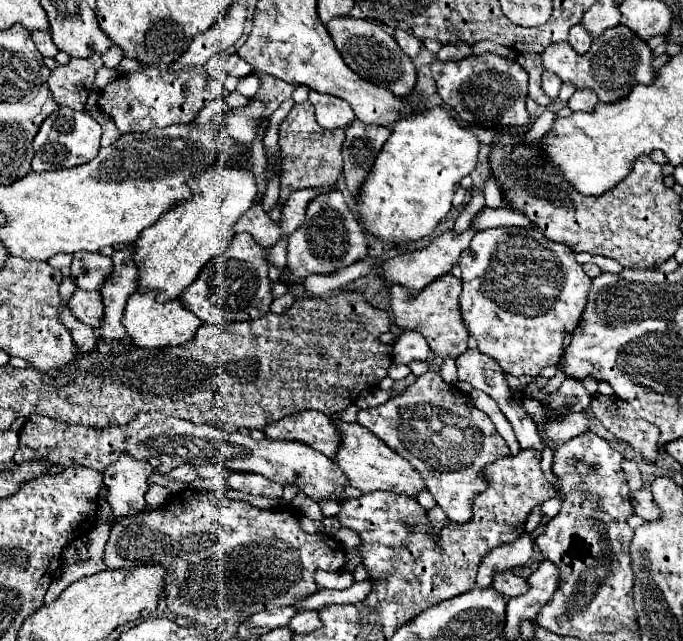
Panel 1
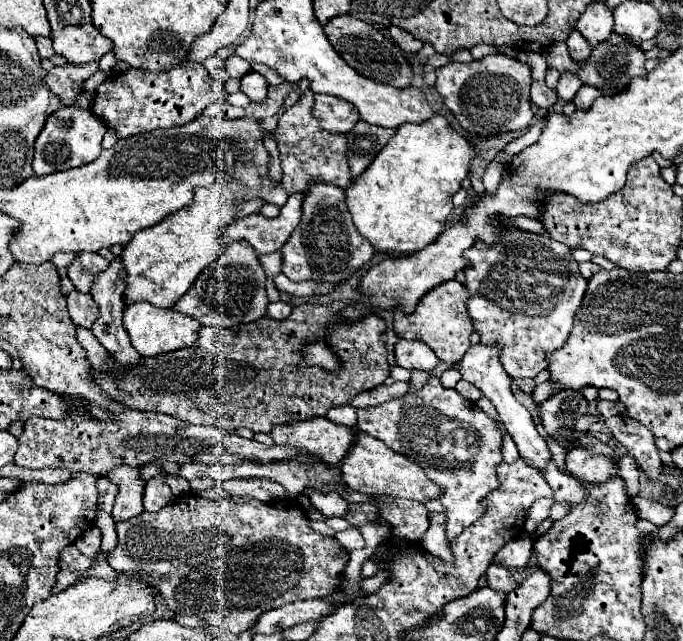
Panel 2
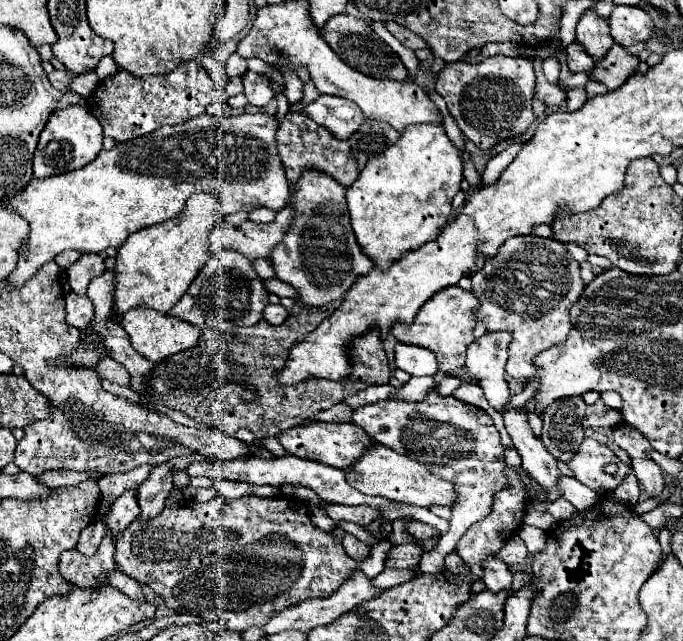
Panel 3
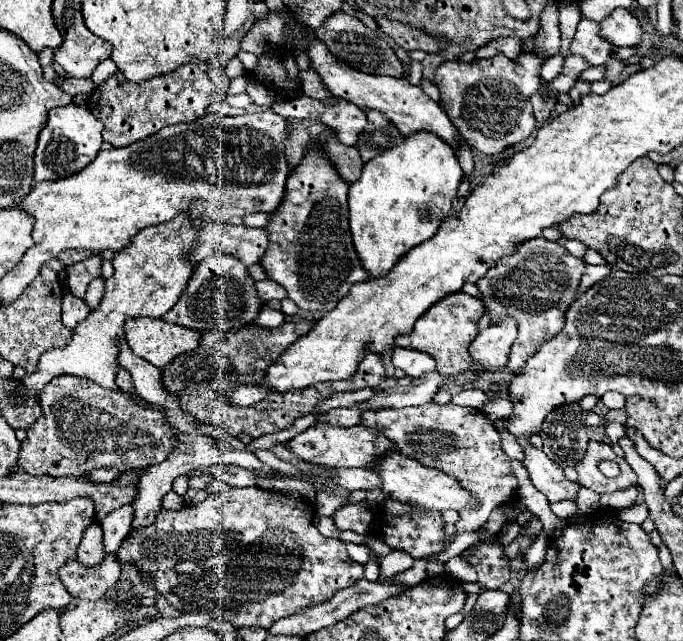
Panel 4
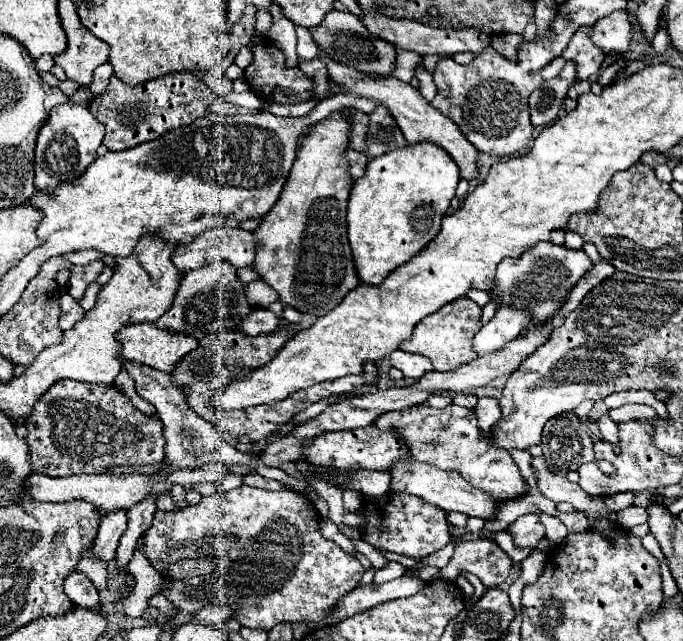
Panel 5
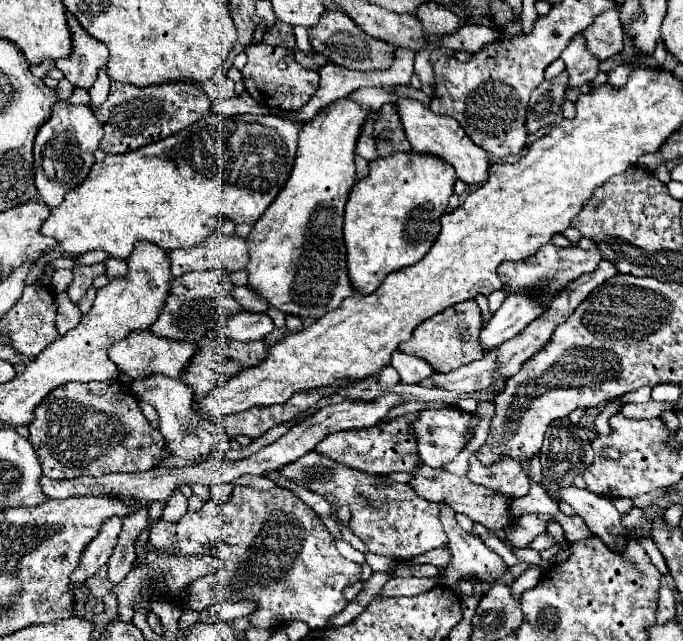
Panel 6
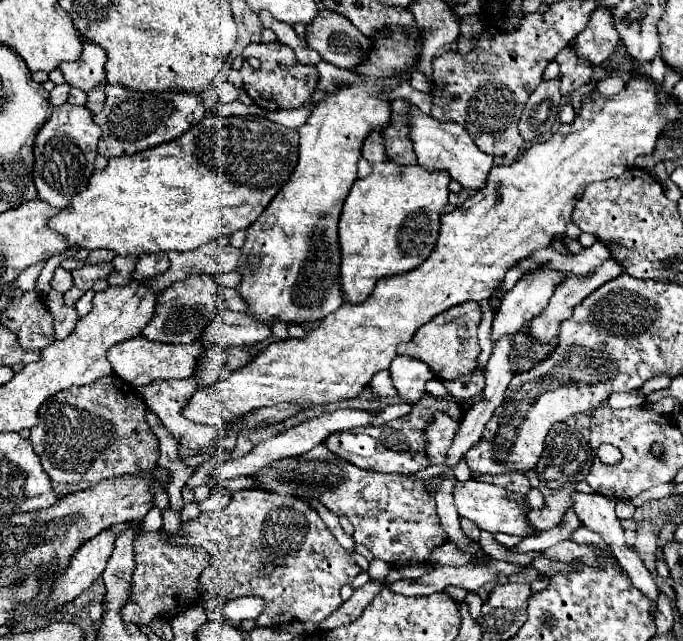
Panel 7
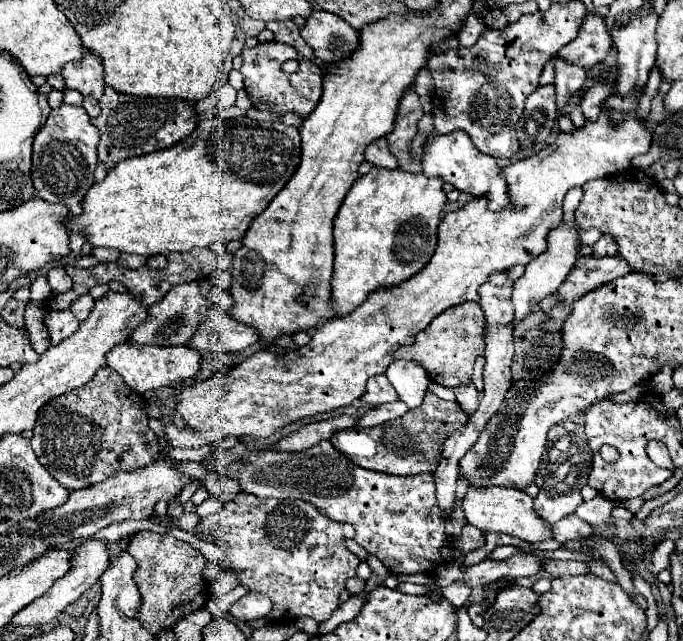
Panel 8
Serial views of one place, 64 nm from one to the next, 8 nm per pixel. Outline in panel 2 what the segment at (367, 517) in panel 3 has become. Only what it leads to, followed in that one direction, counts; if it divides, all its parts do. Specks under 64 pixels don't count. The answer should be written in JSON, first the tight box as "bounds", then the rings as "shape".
{"bounds":[302,488,348,518],"shape":[[[310,488],[302,490],[304,496],[308,496],[310,504],[314,508],[318,508],[326,518],[332,518],[332,516],[338,516],[338,518],[344,518],[348,514],[348,502],[342,500],[340,496],[336,494],[320,494],[320,492],[314,492]]]}

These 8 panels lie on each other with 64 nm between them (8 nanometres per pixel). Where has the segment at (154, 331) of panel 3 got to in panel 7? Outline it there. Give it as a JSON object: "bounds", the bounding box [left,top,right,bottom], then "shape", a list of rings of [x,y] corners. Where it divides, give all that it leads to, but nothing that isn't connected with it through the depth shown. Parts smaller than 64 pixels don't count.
{"bounds":[108,336,202,388],"shape":[[[140,336],[120,342],[108,350],[108,360],[112,364],[112,370],[126,380],[128,384],[140,388],[148,386],[156,380],[170,380],[170,378],[190,378],[196,372],[196,364],[200,360],[202,346],[198,342],[194,344],[154,344],[150,340],[144,340]]]}

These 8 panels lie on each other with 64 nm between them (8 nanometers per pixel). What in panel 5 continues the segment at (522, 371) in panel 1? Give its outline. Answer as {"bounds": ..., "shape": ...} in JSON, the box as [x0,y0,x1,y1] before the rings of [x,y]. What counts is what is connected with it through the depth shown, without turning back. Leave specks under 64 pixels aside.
{"bounds":[490,242,594,324],"shape":[[[552,242],[536,244],[532,252],[526,252],[520,260],[502,260],[496,272],[496,292],[490,298],[500,298],[502,304],[516,304],[516,308],[528,308],[534,314],[534,322],[542,324],[556,308],[566,300],[572,286],[594,266],[584,250],[570,250]]]}

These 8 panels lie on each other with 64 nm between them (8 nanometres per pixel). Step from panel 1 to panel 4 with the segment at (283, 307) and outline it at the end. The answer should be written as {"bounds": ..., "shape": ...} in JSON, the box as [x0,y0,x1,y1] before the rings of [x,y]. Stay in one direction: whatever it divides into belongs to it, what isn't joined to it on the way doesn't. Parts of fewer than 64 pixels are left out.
{"bounds":[252,306,284,328],"shape":[[[262,306],[258,312],[258,318],[252,320],[252,326],[258,328],[278,328],[284,322],[284,314],[278,310],[272,310],[270,306]]]}

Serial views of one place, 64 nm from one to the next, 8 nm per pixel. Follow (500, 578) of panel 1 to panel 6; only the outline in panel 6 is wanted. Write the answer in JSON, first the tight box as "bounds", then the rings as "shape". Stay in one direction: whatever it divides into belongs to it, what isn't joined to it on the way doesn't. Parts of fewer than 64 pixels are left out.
{"bounds":[440,504,504,586],"shape":[[[440,504],[440,520],[452,550],[452,562],[446,566],[446,586],[456,584],[458,578],[468,572],[490,585],[495,584],[496,578],[504,576],[504,560],[486,548],[478,536],[464,532],[456,522],[456,512],[448,504]]]}

